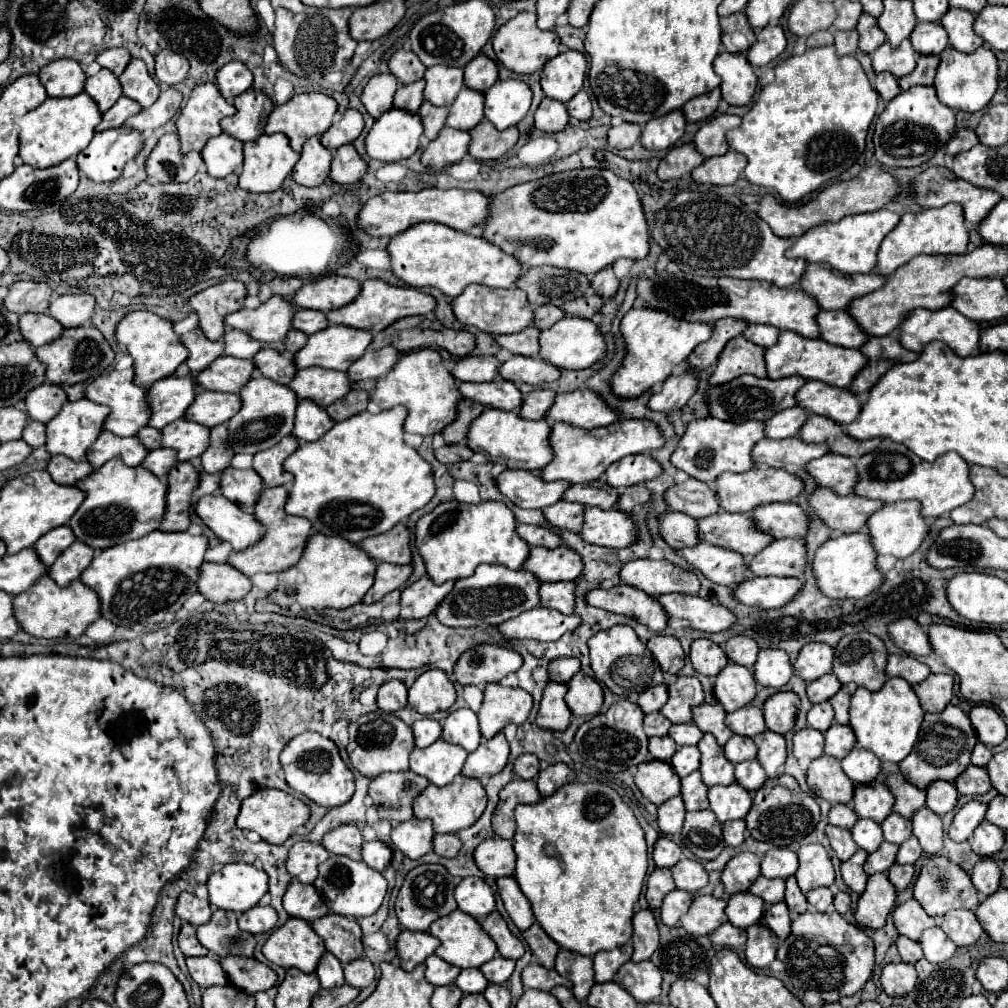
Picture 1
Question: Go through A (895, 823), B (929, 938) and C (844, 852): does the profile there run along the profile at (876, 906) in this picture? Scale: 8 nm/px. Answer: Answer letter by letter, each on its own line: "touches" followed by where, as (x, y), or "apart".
A: apart
B: apart
C: apart

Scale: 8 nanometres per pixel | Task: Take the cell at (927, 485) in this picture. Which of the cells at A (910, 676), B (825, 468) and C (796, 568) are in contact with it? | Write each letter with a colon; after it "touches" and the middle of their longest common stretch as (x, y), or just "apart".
A: apart
B: touches (858, 475)
C: apart

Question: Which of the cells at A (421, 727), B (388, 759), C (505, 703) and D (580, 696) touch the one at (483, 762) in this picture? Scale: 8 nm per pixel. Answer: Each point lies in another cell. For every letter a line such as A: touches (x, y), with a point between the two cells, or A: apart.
A: apart
B: apart
C: touches (491, 736)
D: apart

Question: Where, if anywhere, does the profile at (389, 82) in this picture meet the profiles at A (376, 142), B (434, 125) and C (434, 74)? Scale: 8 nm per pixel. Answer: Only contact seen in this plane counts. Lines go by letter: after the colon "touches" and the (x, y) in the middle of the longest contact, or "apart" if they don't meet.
A: touches (384, 112)
B: apart
C: apart

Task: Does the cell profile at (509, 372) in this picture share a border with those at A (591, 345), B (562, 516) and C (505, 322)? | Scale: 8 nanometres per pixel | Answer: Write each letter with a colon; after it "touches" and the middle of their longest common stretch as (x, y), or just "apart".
A: touches (550, 362)
B: apart
C: apart

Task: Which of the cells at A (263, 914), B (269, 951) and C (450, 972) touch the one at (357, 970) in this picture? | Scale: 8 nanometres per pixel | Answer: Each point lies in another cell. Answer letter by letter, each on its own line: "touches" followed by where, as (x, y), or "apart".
A: apart
B: apart
C: apart

